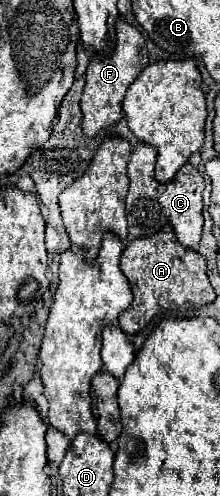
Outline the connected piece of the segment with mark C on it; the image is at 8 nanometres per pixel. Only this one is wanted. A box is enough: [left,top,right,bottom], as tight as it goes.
[126,144,204,248]

